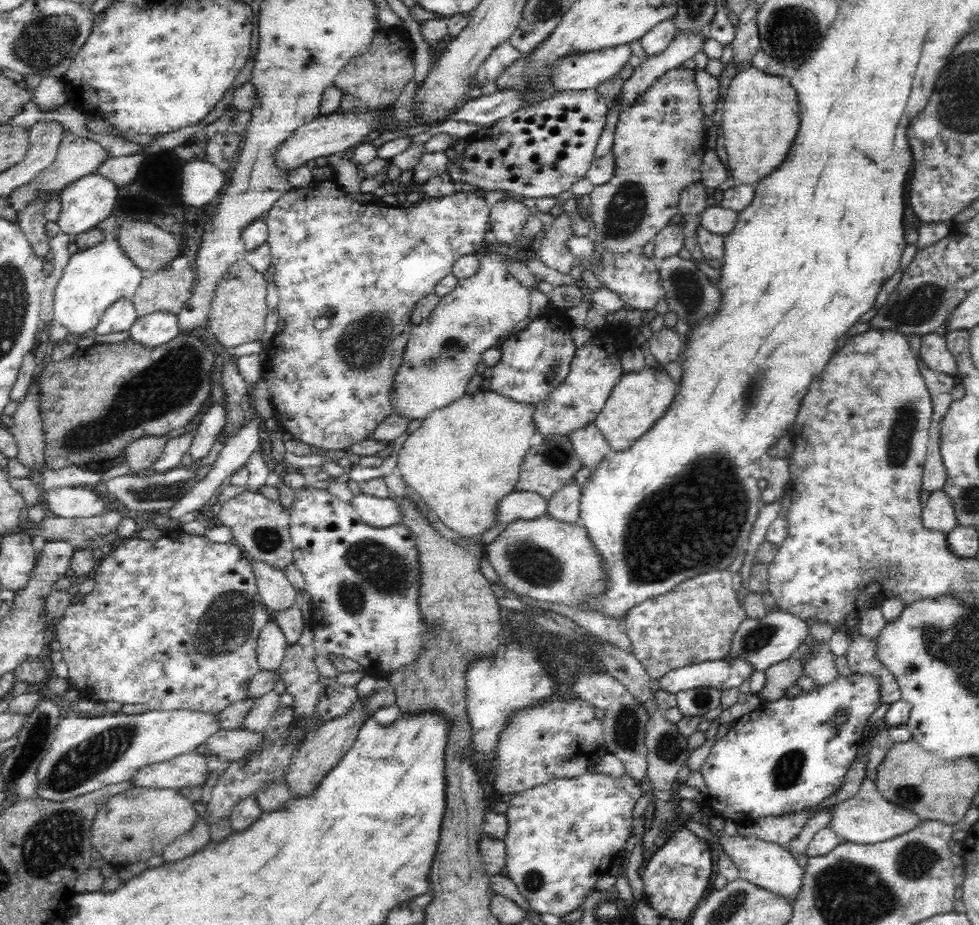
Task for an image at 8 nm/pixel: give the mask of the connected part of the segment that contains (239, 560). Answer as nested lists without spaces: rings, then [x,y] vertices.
[[[184,530],[166,532],[154,544],[134,536],[130,540],[118,542],[114,546],[114,550],[110,552],[110,556],[104,556],[98,562],[98,566],[94,570],[94,582],[96,582],[96,586],[94,586],[92,594],[76,598],[56,626],[56,640],[62,646],[60,652],[64,656],[64,662],[68,664],[68,672],[70,672],[68,680],[80,692],[80,700],[86,698],[86,700],[94,700],[94,702],[102,702],[102,704],[114,700],[120,704],[146,704],[150,710],[192,710],[192,712],[220,714],[226,706],[248,698],[250,682],[260,672],[258,654],[256,654],[258,638],[260,638],[262,628],[270,620],[274,620],[274,616],[264,606],[264,600],[258,592],[254,570],[248,562],[248,556],[244,554],[244,550],[240,546],[236,546],[234,542],[214,544],[206,536],[188,536]]]

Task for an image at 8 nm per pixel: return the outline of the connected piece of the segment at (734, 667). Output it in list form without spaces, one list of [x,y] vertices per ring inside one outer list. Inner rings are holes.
[[[722,658],[716,662],[700,662],[692,666],[684,666],[680,670],[672,670],[656,680],[658,690],[664,694],[678,694],[698,688],[714,688],[714,690],[730,690],[740,688],[754,674],[754,666],[746,660],[730,660]]]

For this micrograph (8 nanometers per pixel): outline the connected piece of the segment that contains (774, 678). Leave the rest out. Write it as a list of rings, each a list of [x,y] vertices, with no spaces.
[[[798,652],[778,664],[772,664],[766,670],[768,682],[766,686],[756,694],[762,702],[774,702],[780,698],[786,698],[786,690],[790,690],[792,686],[798,684],[798,680],[804,676],[804,666],[800,664],[800,656]]]

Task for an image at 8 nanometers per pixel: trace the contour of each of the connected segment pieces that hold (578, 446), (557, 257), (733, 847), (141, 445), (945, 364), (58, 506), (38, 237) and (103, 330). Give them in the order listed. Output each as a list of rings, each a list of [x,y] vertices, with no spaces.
[[[588,424],[588,426],[574,430],[570,434],[570,442],[574,444],[574,450],[576,450],[582,466],[586,466],[590,470],[594,470],[596,464],[602,462],[602,458],[606,458],[606,454],[614,452],[596,424]]]
[[[560,214],[552,226],[544,230],[544,236],[540,238],[540,250],[538,258],[552,270],[560,274],[570,274],[574,266],[574,254],[570,254],[566,242],[572,234],[572,220],[566,214]]]
[[[722,834],[720,844],[724,846],[724,852],[732,858],[732,862],[738,866],[740,880],[748,880],[748,882],[756,884],[758,888],[772,892],[774,896],[780,896],[780,898],[788,898],[788,900],[792,900],[792,904],[796,904],[796,898],[800,898],[800,892],[802,892],[802,880],[804,880],[806,870],[802,866],[798,866],[792,852],[788,850],[788,846],[780,846],[776,842],[766,842],[766,840],[758,838],[756,834],[752,834],[750,838],[742,838],[740,834],[730,838],[730,836]]]
[[[148,436],[130,442],[124,450],[124,464],[130,468],[130,474],[146,474],[146,470],[162,456],[166,444],[166,436]]]
[[[926,334],[922,336],[922,348],[920,348],[922,362],[940,374],[954,376],[958,374],[958,364],[954,354],[948,348],[948,340],[944,334]]]
[[[58,488],[52,492],[44,492],[46,508],[54,518],[94,518],[104,514],[104,502],[94,494],[92,488]]]
[[[42,196],[40,200],[34,200],[30,206],[26,206],[22,212],[18,212],[18,224],[26,238],[32,244],[32,250],[38,258],[46,262],[46,254],[50,250],[50,240],[46,236],[46,218],[44,218],[44,206],[54,196]]]
[[[132,298],[116,300],[100,318],[100,324],[94,328],[94,334],[112,334],[112,332],[126,332],[138,320],[138,312],[134,308]]]

